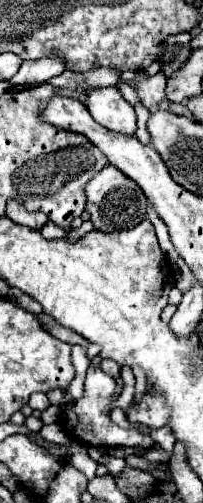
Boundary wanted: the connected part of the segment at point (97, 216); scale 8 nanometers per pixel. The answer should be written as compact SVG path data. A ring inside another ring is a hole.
M107 165L103 167L87 185L87 211L91 215L91 221L95 225L97 231L125 231L125 229L133 229L135 225L139 225L145 219L145 211L147 211L147 199L141 191L141 187L131 181L127 175L123 175L117 167Z

